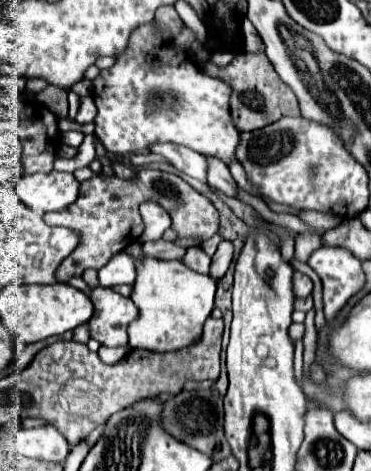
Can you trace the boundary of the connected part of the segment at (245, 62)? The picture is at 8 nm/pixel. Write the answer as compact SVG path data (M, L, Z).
M239 49L227 67L217 69L217 79L225 81L233 89L229 109L231 109L231 121L239 131L263 129L265 125L271 125L271 123L279 121L281 117L301 115L299 105L297 105L297 97L277 77L271 61L267 59L267 55L263 51L247 53L245 49Z

